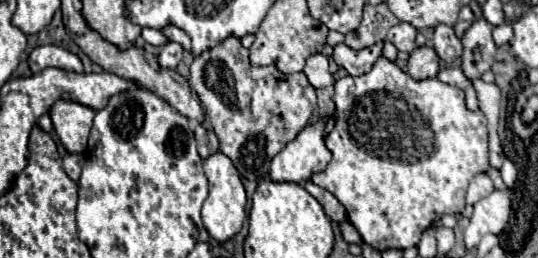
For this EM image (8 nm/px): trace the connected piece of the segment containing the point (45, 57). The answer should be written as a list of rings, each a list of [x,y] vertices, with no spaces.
[[[40,46],[40,48],[34,48],[34,52],[30,54],[28,58],[28,64],[30,64],[30,70],[34,74],[54,66],[54,68],[62,68],[62,70],[68,70],[68,72],[84,72],[84,66],[82,66],[82,60],[64,50],[64,48],[58,48],[58,46]]]

